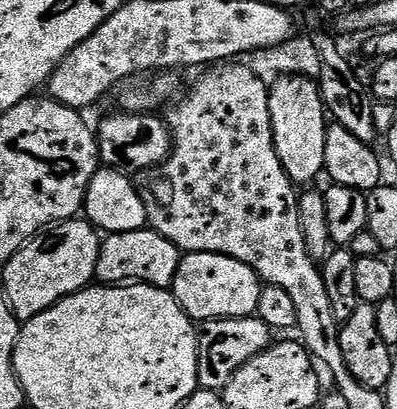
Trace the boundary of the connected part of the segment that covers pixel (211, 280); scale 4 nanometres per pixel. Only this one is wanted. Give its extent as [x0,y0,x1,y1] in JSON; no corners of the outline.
[170,253,260,318]

